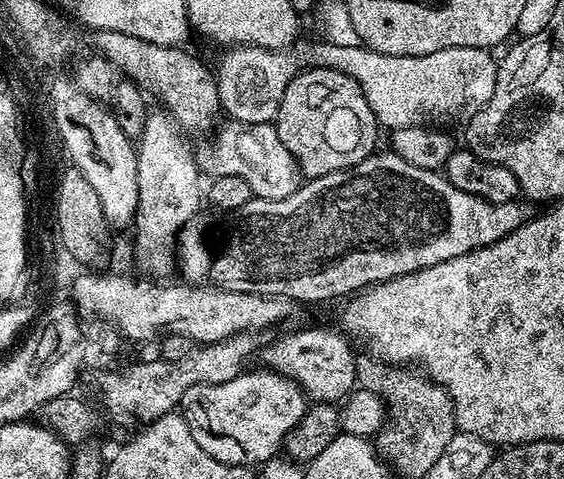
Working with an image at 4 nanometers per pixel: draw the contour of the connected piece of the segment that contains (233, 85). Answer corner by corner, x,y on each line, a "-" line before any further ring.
319,39
319,41
302,41
285,48
285,49
264,49
255,45
239,45
230,47
225,50
226,53
218,61
218,73
216,69
216,80
218,82
218,103
223,114
232,121
239,121
245,125
269,125
272,121
272,111
277,110
280,99
284,95
284,87
288,87
288,83
292,83
292,79
296,74
301,73
304,69
331,69
332,71
344,71
344,75
348,75
352,79
356,79
356,83
360,83
360,91
364,91
364,99
368,99
368,107
372,107
372,115
376,115
379,126
383,130
393,131
395,129
403,129
404,127
416,127
424,125
427,127
450,127
446,125
458,125
470,120
471,117
477,115
481,109
492,99
492,91
496,91
496,75
498,74
498,61
490,58
491,54
485,49
473,49
472,47
452,47
444,51
432,51
432,55
416,55
415,57
397,57
396,55
384,55
378,53
374,49
367,49
365,45
360,44
356,47
338,47
334,46
330,41

